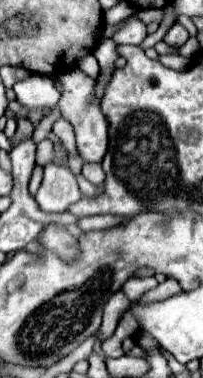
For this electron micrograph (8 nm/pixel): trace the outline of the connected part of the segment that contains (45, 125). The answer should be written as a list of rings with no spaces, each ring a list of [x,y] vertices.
[[[55,107],[50,115],[44,117],[41,120],[41,122],[35,127],[32,135],[32,139],[36,144],[47,138],[47,134],[51,131],[55,120],[57,120],[57,118],[59,118],[60,116],[60,110],[58,109],[58,107]]]

